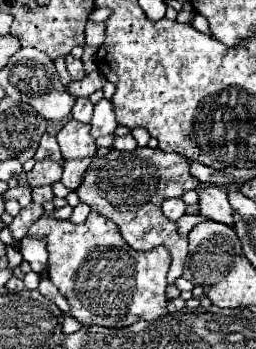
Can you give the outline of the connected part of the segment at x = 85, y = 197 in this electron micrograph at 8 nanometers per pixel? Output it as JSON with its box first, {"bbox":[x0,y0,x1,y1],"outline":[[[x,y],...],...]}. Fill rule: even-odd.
{"bbox":[75,146,197,284],"outline":[[[145,146],[135,148],[133,152],[109,150],[109,154],[103,158],[95,156],[75,194],[81,202],[113,220],[133,250],[151,250],[159,244],[167,246],[172,258],[167,282],[171,284],[181,276],[189,254],[189,242],[187,236],[177,234],[177,222],[161,214],[161,202],[165,198],[181,198],[187,190],[195,190],[197,184],[197,178],[189,174],[189,162],[185,156],[167,154],[159,148],[153,150]]]}

